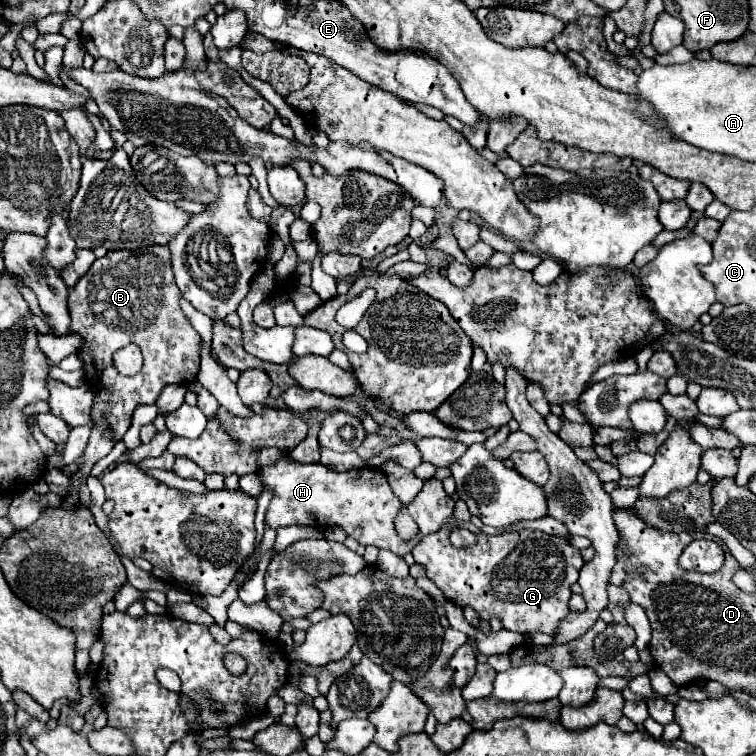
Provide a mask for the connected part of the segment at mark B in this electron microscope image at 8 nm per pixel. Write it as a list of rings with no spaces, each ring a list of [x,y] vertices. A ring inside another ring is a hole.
[[[158,244],[138,250],[110,250],[104,258],[98,258],[90,266],[90,272],[86,272],[86,276],[72,288],[68,296],[72,318],[70,328],[84,338],[80,356],[84,360],[86,382],[98,388],[98,400],[94,400],[94,418],[100,420],[102,412],[106,412],[110,428],[118,432],[118,440],[128,430],[132,412],[138,406],[154,404],[160,398],[162,388],[168,384],[194,382],[200,370],[200,336],[184,316],[180,300],[182,294],[174,282],[170,248]],[[154,298],[170,300],[170,318],[162,304],[154,302]],[[130,342],[140,346],[144,364],[138,374],[122,376],[114,368],[112,356]]]

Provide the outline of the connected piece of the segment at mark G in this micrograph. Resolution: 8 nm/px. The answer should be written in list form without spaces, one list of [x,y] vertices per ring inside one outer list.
[[[452,518],[452,522],[454,526],[474,530],[478,534],[478,544],[462,550],[452,548],[448,542],[450,530],[444,526],[438,532],[424,536],[412,550],[416,564],[426,568],[426,576],[444,592],[444,598],[460,608],[470,606],[484,622],[490,622],[496,616],[506,630],[518,634],[546,632],[554,636],[560,620],[570,614],[570,586],[578,580],[580,568],[584,566],[582,552],[568,540],[540,530],[488,536],[472,522],[462,524],[456,518]]]

